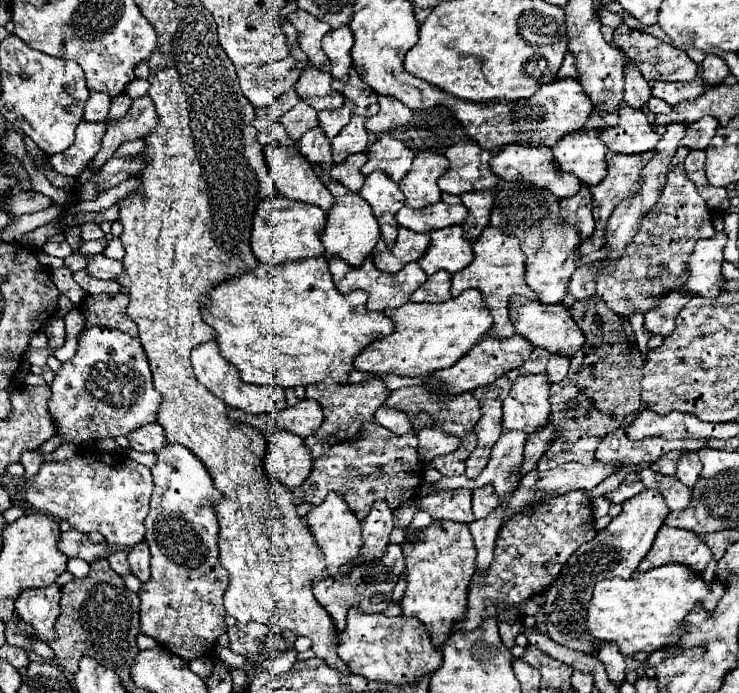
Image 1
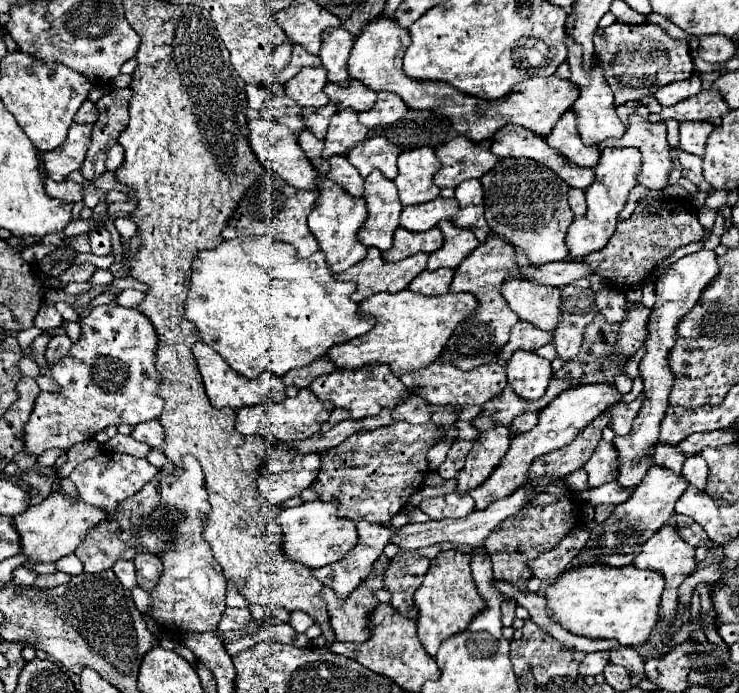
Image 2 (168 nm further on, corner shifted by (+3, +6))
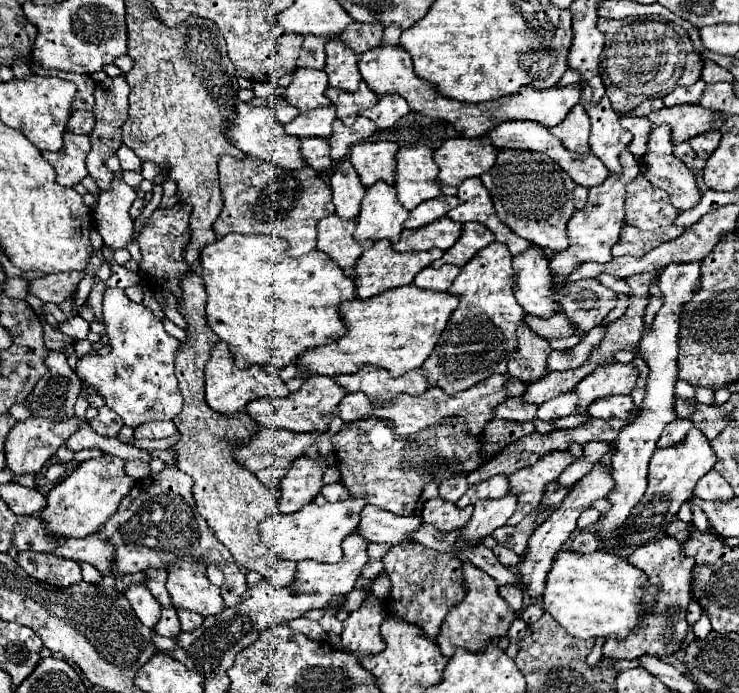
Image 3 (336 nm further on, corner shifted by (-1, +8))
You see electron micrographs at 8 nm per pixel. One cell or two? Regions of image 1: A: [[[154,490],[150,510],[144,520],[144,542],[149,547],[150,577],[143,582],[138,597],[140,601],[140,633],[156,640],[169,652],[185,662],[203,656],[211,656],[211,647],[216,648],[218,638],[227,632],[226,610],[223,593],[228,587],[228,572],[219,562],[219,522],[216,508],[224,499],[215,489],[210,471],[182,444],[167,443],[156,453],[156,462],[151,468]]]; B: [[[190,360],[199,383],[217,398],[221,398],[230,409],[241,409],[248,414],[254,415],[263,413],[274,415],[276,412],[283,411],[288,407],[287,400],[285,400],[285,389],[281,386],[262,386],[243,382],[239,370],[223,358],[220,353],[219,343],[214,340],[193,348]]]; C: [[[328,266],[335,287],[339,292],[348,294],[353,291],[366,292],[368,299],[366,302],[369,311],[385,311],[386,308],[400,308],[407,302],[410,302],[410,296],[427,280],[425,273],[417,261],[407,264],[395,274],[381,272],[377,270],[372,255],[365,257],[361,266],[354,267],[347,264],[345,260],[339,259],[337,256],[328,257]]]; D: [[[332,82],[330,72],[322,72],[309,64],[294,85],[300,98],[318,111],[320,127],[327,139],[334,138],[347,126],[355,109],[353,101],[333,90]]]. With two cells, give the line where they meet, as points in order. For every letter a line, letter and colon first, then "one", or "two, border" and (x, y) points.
A: one
B: one
C: one
D: two, border (345, 99), (336, 109), (318, 111)

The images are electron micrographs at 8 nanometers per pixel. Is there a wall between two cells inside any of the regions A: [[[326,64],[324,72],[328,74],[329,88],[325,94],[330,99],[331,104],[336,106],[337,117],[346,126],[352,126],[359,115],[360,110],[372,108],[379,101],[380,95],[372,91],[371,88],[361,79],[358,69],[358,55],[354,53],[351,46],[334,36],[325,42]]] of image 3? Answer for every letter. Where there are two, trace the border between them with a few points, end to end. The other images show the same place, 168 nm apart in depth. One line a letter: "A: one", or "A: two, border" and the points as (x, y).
A: two, border (361, 79), (356, 88), (351, 91), (333, 86), (329, 87)

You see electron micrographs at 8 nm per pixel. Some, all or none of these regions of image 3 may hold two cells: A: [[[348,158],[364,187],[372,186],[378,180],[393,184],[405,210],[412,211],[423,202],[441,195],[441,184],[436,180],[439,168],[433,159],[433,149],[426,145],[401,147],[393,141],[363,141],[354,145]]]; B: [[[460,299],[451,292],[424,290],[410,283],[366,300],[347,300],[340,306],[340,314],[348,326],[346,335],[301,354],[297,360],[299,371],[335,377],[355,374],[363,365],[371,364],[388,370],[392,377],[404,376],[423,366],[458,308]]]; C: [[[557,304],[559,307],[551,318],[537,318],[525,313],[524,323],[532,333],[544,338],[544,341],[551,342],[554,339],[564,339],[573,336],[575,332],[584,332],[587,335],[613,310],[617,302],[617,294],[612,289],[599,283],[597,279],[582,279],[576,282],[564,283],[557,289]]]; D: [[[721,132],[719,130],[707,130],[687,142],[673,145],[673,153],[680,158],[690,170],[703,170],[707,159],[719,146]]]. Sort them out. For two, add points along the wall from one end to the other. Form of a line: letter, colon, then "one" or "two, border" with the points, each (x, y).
A: two, border (401, 147), (397, 151), (395, 158), (396, 172), (393, 185)
B: one
C: two, border (558, 307), (566, 319), (575, 331)
D: two, border (689, 141), (689, 145), (706, 160)

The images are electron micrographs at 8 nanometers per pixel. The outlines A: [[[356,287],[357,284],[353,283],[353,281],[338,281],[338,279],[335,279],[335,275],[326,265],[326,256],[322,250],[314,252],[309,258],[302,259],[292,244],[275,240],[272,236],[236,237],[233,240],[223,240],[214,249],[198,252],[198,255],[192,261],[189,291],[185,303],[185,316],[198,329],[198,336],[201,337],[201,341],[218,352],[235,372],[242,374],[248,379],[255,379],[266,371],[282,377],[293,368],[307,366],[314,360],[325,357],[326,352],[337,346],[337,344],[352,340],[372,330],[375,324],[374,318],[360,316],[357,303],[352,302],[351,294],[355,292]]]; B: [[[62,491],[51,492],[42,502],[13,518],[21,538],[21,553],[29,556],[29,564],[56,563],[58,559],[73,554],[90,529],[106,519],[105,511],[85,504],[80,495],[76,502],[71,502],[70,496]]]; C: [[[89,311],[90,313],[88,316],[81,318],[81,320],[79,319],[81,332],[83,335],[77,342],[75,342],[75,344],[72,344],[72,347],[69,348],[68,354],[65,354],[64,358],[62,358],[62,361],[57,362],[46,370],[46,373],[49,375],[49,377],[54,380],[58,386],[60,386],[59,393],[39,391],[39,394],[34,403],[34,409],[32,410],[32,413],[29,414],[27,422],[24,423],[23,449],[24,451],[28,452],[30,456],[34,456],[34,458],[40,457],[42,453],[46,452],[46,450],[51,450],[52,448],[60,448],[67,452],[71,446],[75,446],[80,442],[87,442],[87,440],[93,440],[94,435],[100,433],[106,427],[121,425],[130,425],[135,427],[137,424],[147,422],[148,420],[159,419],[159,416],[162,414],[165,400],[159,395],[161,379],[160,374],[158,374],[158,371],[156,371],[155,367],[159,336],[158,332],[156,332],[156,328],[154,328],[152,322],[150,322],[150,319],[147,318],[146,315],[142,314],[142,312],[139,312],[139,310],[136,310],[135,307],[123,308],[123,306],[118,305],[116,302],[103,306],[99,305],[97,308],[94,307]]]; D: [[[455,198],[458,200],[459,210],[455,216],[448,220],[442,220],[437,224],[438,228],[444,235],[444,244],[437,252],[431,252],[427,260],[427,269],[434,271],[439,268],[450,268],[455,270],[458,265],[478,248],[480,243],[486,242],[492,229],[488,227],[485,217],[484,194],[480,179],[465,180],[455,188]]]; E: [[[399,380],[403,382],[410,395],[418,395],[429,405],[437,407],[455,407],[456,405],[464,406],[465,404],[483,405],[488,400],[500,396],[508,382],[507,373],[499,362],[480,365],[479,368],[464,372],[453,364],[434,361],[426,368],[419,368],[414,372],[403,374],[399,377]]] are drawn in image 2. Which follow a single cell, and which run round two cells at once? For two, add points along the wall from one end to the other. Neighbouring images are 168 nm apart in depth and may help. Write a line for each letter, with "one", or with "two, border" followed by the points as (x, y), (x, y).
A: one
B: one
C: one
D: two, border (449, 218), (455, 225), (469, 229), (481, 242)
E: one

